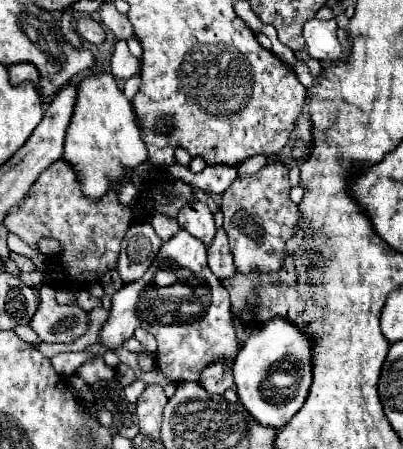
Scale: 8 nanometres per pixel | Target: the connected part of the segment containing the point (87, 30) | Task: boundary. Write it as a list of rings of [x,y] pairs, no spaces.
[[[83,17],[77,21],[75,25],[75,31],[79,33],[79,37],[83,37],[85,41],[91,41],[95,45],[99,45],[103,39],[105,39],[105,31],[101,27],[101,23],[97,23],[95,19],[91,17]]]

